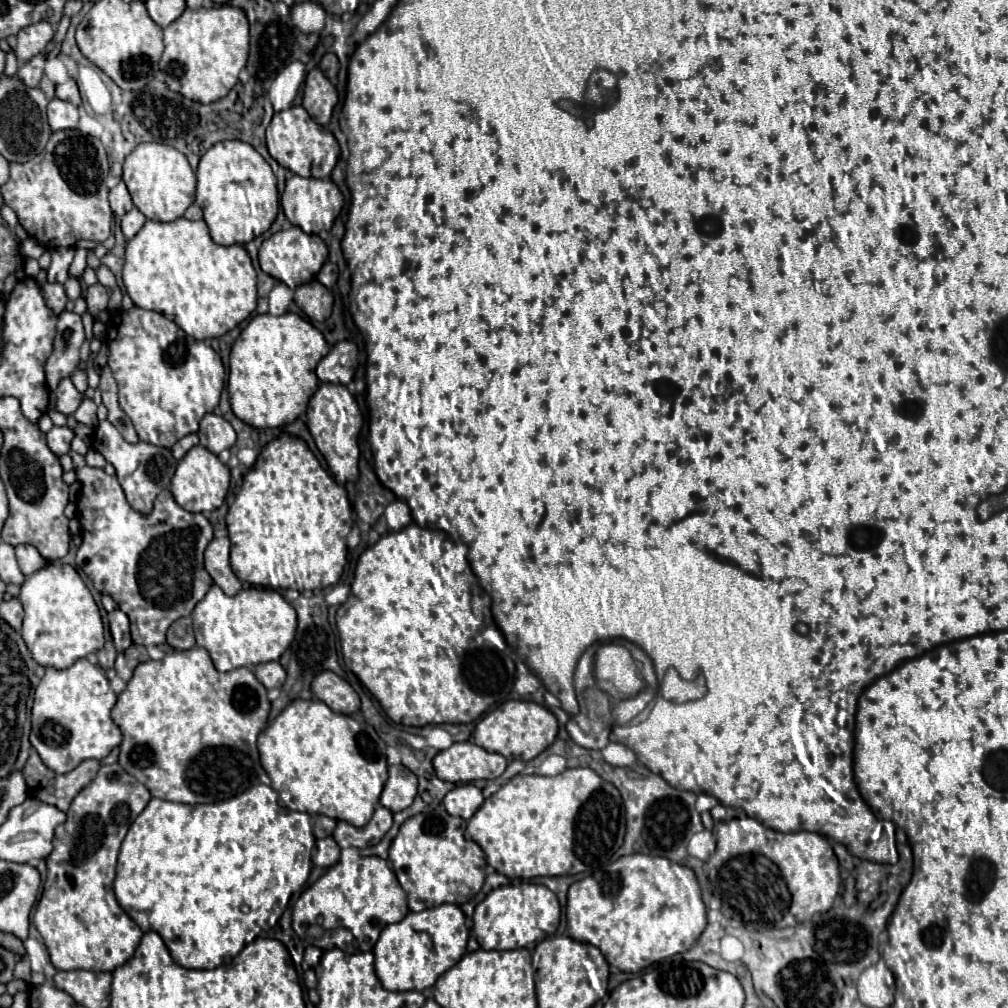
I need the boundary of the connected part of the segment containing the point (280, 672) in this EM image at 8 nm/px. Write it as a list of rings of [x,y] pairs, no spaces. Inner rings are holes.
[[[264,662],[254,666],[256,678],[266,686],[266,688],[282,688],[286,680],[286,670],[278,662]]]

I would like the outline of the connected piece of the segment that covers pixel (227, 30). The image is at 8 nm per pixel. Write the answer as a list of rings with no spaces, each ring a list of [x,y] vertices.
[[[228,4],[212,6],[212,8],[198,8],[198,10],[186,8],[184,14],[164,30],[164,46],[166,50],[160,58],[160,70],[170,90],[180,92],[182,96],[192,98],[202,104],[216,102],[232,90],[232,86],[238,82],[240,70],[247,64],[248,18],[242,8],[234,8]]]

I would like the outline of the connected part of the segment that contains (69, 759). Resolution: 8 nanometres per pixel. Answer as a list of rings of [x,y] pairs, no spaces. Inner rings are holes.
[[[80,658],[66,670],[48,668],[34,690],[30,732],[30,742],[42,762],[50,770],[64,774],[74,770],[82,760],[106,758],[110,750],[122,742],[122,732],[110,718],[114,704],[116,694],[110,690],[104,670],[86,658]]]

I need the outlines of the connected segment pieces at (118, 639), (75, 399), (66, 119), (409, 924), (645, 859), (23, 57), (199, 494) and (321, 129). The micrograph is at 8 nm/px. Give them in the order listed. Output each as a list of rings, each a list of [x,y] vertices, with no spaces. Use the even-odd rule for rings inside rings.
[[[116,608],[114,612],[108,614],[108,620],[110,620],[110,632],[112,632],[112,638],[114,638],[114,646],[118,652],[126,650],[132,640],[130,640],[130,622],[128,622],[128,616]]]
[[[62,378],[62,380],[58,382],[58,386],[56,386],[56,396],[58,396],[56,406],[58,406],[58,410],[60,410],[62,414],[74,414],[74,410],[76,410],[76,408],[80,406],[80,402],[84,400],[84,394],[80,394],[80,392],[74,388],[74,384],[72,384],[70,378]]]
[[[54,98],[48,104],[48,122],[54,132],[76,128],[78,126],[78,108],[70,102]]]
[[[440,904],[422,912],[408,912],[400,922],[388,924],[376,946],[374,946],[374,968],[376,968],[376,976],[380,978],[382,986],[386,990],[398,990],[398,992],[406,992],[406,990],[426,990],[432,988],[436,978],[440,974],[444,974],[446,970],[450,970],[466,952],[466,942],[468,942],[468,928],[466,928],[466,918],[464,912],[456,906],[456,904]]]
[[[630,854],[610,864],[602,882],[594,876],[574,882],[567,893],[566,918],[569,935],[574,940],[600,948],[610,966],[636,974],[654,962],[686,952],[706,928],[706,906],[702,902],[696,874],[690,868],[670,862],[664,856]]]
[[[38,22],[38,24],[32,24],[24,30],[20,30],[18,32],[18,46],[16,46],[18,62],[24,64],[30,58],[34,58],[36,54],[40,54],[52,36],[54,36],[54,28],[48,22]]]
[[[198,444],[178,462],[178,468],[170,482],[170,492],[174,494],[178,506],[188,512],[212,512],[222,506],[224,496],[228,492],[228,482],[230,482],[230,472],[226,464],[222,464],[216,454],[204,450],[204,446]]]
[[[292,106],[288,110],[276,112],[270,126],[266,128],[266,146],[270,156],[284,168],[292,170],[304,178],[330,178],[332,168],[338,162],[338,142],[326,126],[320,126],[310,118],[302,106]]]

